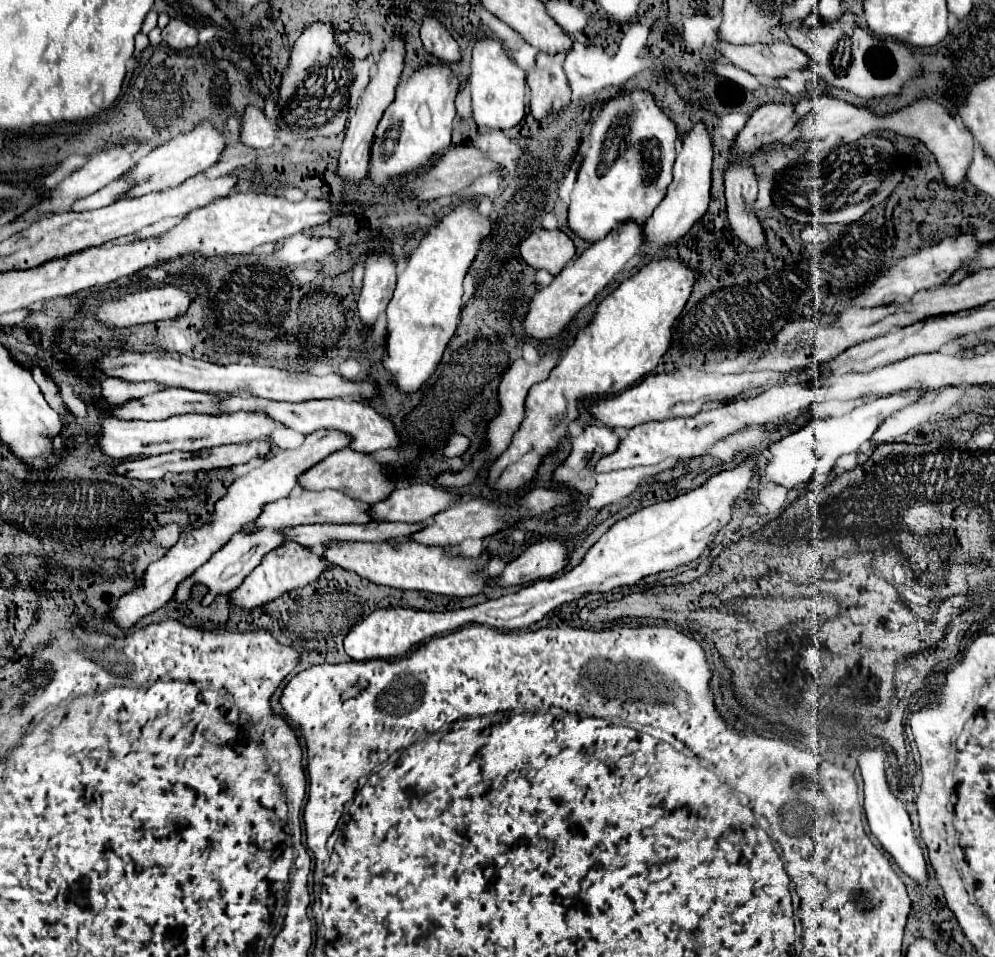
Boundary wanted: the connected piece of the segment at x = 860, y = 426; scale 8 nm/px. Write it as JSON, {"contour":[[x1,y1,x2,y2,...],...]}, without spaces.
{"contour":[[918,394,914,396,888,396,888,398,878,398,862,408,852,410,850,414,838,416,838,418,824,418,824,420,812,420,804,428,790,432,786,438,774,442,768,446,768,464,760,472,760,482,756,490,762,488,762,484,778,484,784,488,794,488,800,482,810,480,814,474,828,474,834,466,838,456,858,452,862,444,866,444,872,434,876,432,878,424,890,416,892,412,912,404,918,400]]}

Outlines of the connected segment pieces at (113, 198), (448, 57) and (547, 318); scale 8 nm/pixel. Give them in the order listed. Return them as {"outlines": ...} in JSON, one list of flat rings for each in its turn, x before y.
{"outlines":[[[118,178,112,184,104,186,102,190,98,190,98,192,94,192,90,196,84,196,80,200,76,200,72,204,72,212,86,212,86,210,96,210,96,208,110,206,110,204,118,202,130,190,132,190,132,184,126,178]],[[432,14,424,16,420,36,422,36,424,48,438,60,442,60,442,62,458,62,460,60,460,48,458,48,456,40]],[[624,222,618,228,610,230,610,234,594,244,590,244,572,264,568,264,550,286,542,288,536,292,536,296,530,302,530,312,524,318,524,330,532,338,552,338,560,334,566,324,574,318,574,314,584,308,586,304,592,302,592,298,606,288,612,278,624,270,624,266,642,254,646,246,646,236,644,236,644,224,640,222]]]}

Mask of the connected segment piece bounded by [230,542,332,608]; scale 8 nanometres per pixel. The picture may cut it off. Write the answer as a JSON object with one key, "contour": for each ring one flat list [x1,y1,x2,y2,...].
{"contour":[[284,542,280,548,266,554,262,564,254,568,254,572,246,578,246,582,242,582,242,588,236,588,230,592,230,604,240,608,256,608,260,604,276,600,278,596,282,596,292,588,302,588,312,584,330,566,332,564,322,558,322,550,302,548,302,546,294,546,294,542]]}

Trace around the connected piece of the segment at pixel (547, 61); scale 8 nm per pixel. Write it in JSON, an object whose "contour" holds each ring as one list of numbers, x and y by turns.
{"contour":[[538,52,534,68,528,72,530,86,530,108,536,120,542,120,552,110,552,100,562,98,564,104,570,104,570,86,562,64,566,52,544,54]]}

